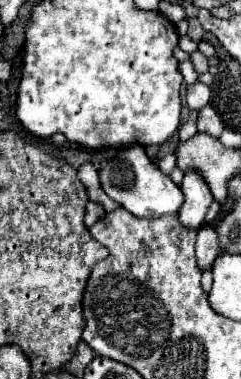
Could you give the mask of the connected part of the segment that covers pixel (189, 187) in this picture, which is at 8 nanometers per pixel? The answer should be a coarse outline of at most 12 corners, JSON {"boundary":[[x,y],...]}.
{"boundary":[[194,172],[184,174],[186,196],[178,220],[186,230],[198,230],[214,198]]}

